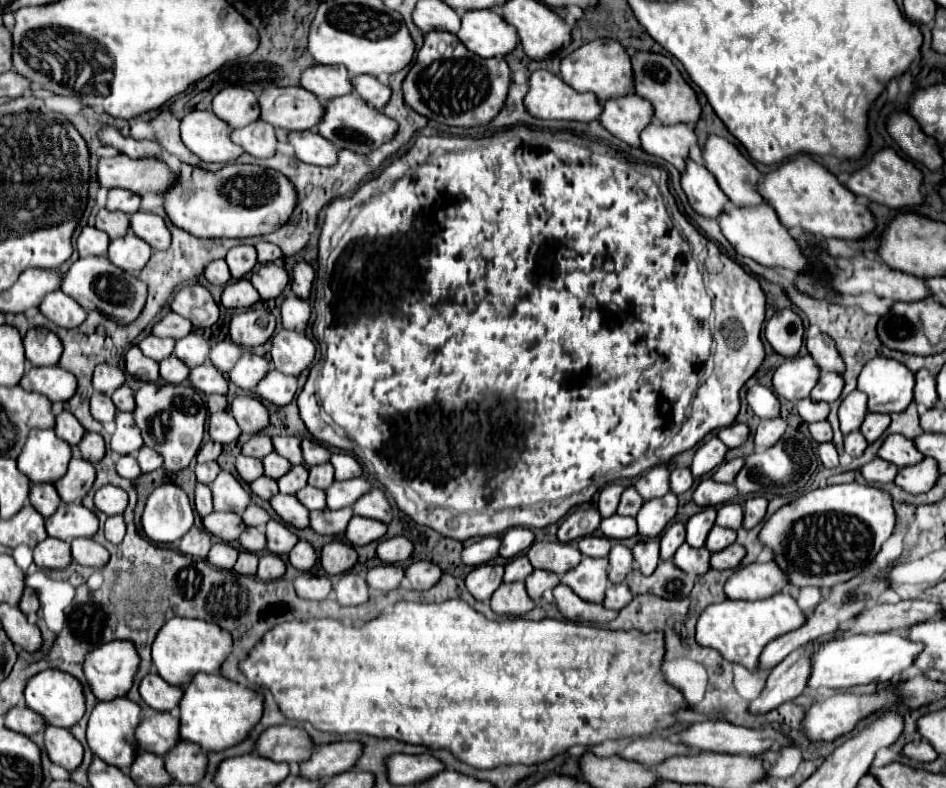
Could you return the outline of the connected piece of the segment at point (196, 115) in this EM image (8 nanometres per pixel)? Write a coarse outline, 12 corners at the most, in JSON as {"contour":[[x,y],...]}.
{"contour":[[212,111],[182,119],[182,141],[202,161],[236,161],[244,149]]}

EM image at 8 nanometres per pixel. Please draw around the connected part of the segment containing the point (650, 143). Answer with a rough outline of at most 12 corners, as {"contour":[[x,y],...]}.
{"contour":[[650,123],[642,149],[684,173],[698,143],[688,125]]}

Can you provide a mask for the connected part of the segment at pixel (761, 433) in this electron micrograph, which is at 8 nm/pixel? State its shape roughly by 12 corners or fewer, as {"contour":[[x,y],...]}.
{"contour":[[762,419],[756,431],[756,447],[768,449],[782,439],[786,421]]}

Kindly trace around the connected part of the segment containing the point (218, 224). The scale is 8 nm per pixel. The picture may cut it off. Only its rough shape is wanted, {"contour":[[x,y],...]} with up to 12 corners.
{"contour":[[182,165],[164,195],[194,237],[260,237],[298,193],[260,165]]}

